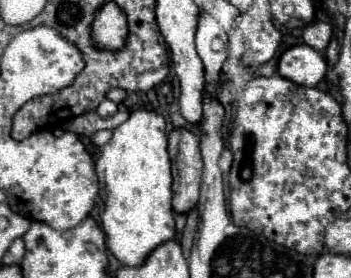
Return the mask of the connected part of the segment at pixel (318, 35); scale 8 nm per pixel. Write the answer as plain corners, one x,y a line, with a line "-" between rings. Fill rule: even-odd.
316,21
304,29
304,43
316,51
324,51
332,39
332,25
324,21

